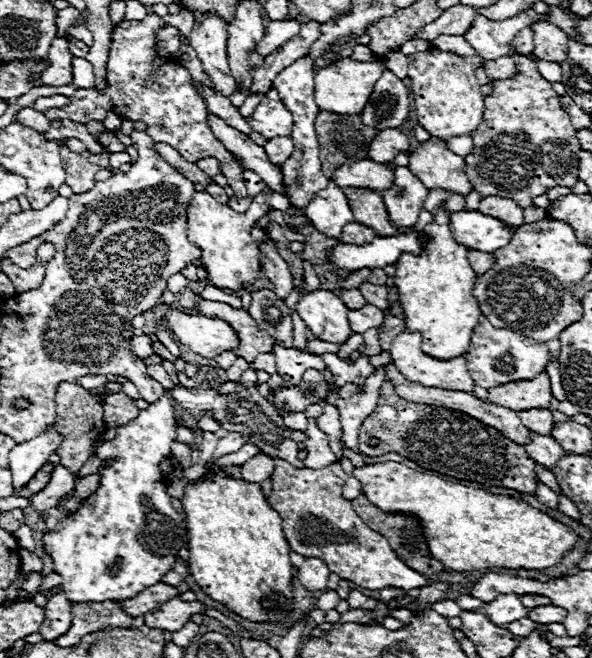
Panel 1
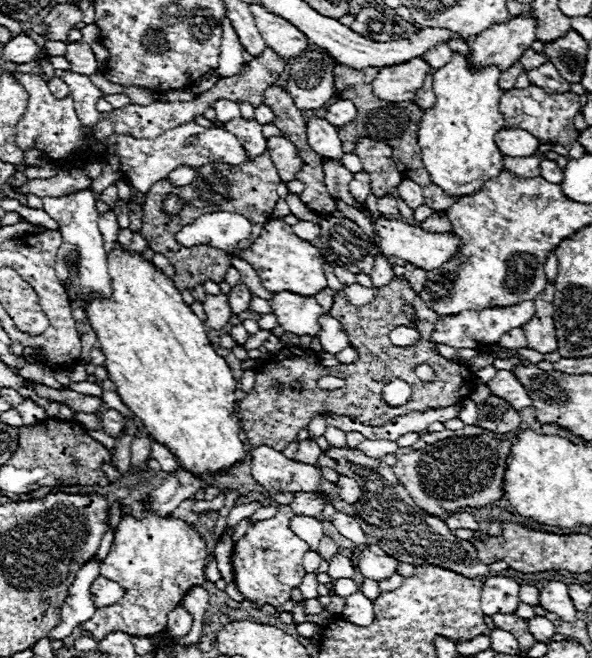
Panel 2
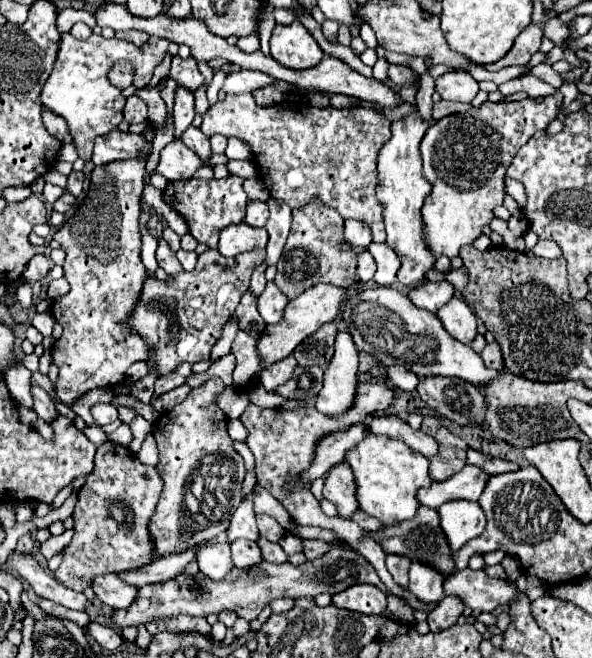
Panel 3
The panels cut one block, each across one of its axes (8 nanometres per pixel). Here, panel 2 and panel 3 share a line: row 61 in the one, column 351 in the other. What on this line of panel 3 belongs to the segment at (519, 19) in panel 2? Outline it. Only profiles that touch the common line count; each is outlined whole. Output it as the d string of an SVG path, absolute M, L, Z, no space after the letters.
M340 462L338 466L332 466L330 472L326 474L326 484L324 484L324 498L336 504L338 516L350 520L354 512L360 510L356 494L354 494L354 476L350 466L346 462Z

